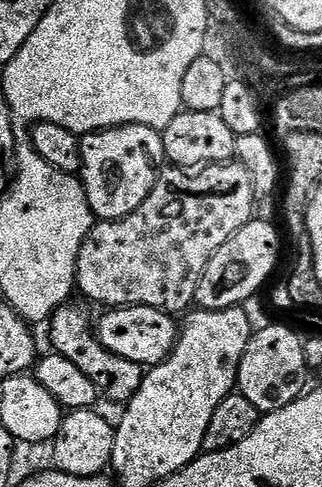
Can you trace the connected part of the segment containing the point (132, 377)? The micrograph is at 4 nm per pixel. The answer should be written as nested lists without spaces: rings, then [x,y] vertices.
[[[69,303],[61,307],[58,312],[52,314],[50,326],[52,325],[52,346],[51,348],[58,355],[70,359],[90,383],[94,383],[97,394],[108,401],[120,401],[126,403],[142,387],[145,366],[135,365],[126,359],[122,359],[118,354],[106,351],[102,343],[96,338],[93,318],[88,318],[75,303]]]

